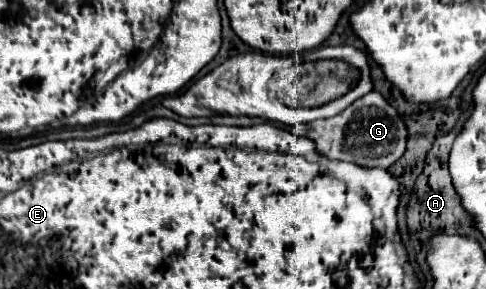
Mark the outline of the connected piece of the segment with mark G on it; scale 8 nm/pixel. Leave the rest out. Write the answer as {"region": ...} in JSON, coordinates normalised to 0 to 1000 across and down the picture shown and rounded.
{"region":[[[778,315],[749,329],[745,343],[728,349],[708,391],[683,412],[654,412],[654,426],[630,433],[638,453],[634,467],[650,467],[650,502],[675,502],[658,516],[658,529],[675,550],[720,557],[745,578],[790,578],[798,585],[811,571],[835,522],[840,453],[831,433],[831,405],[807,370]]]}

